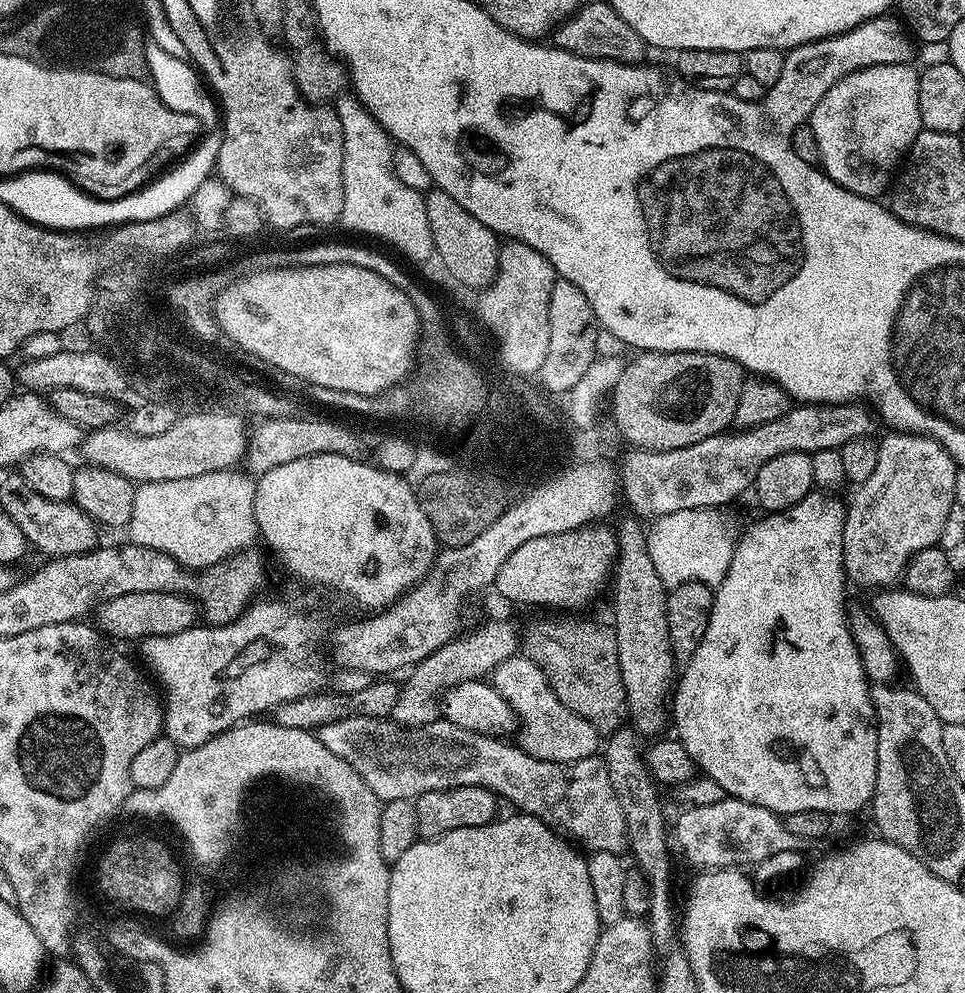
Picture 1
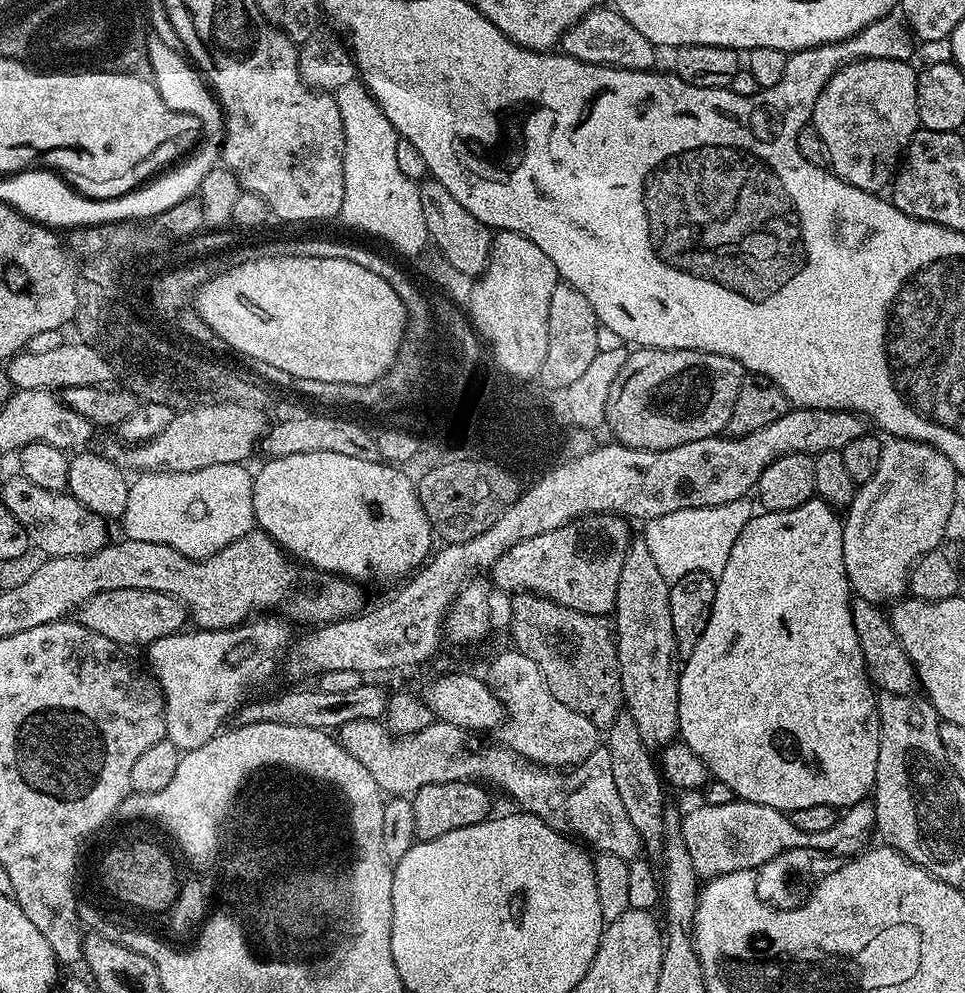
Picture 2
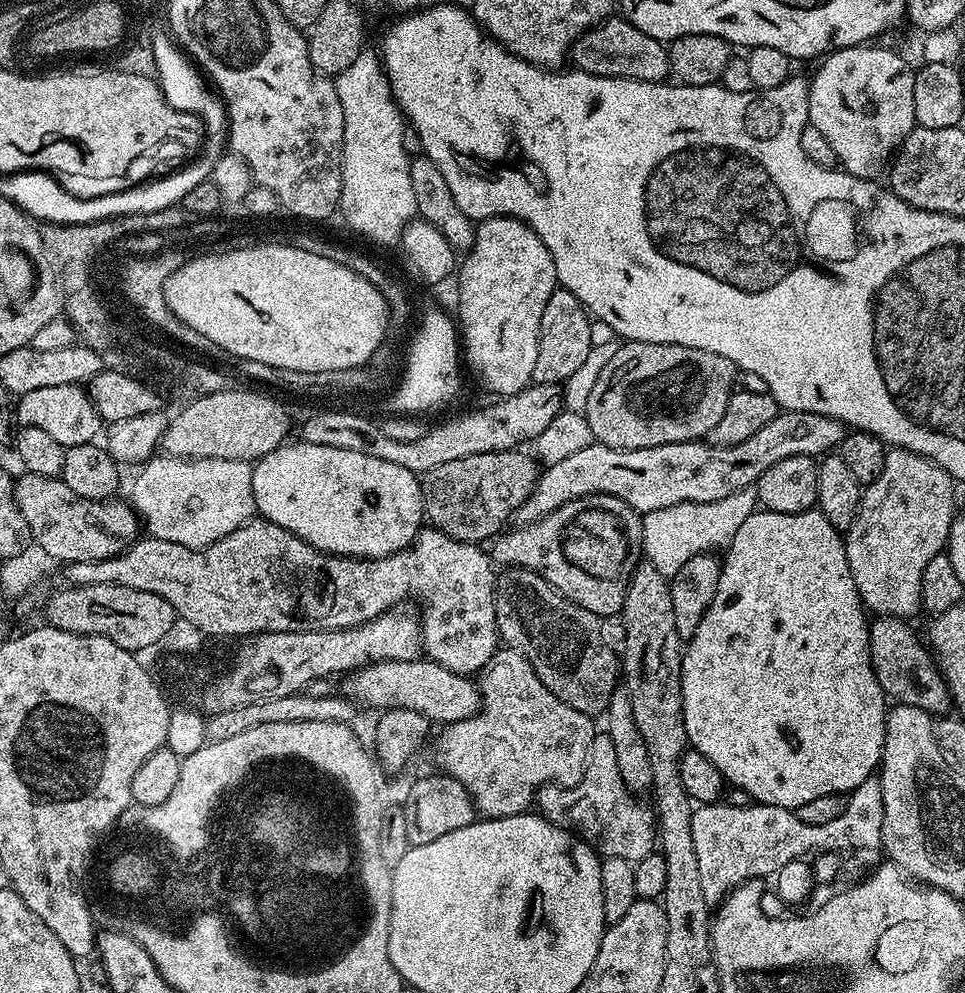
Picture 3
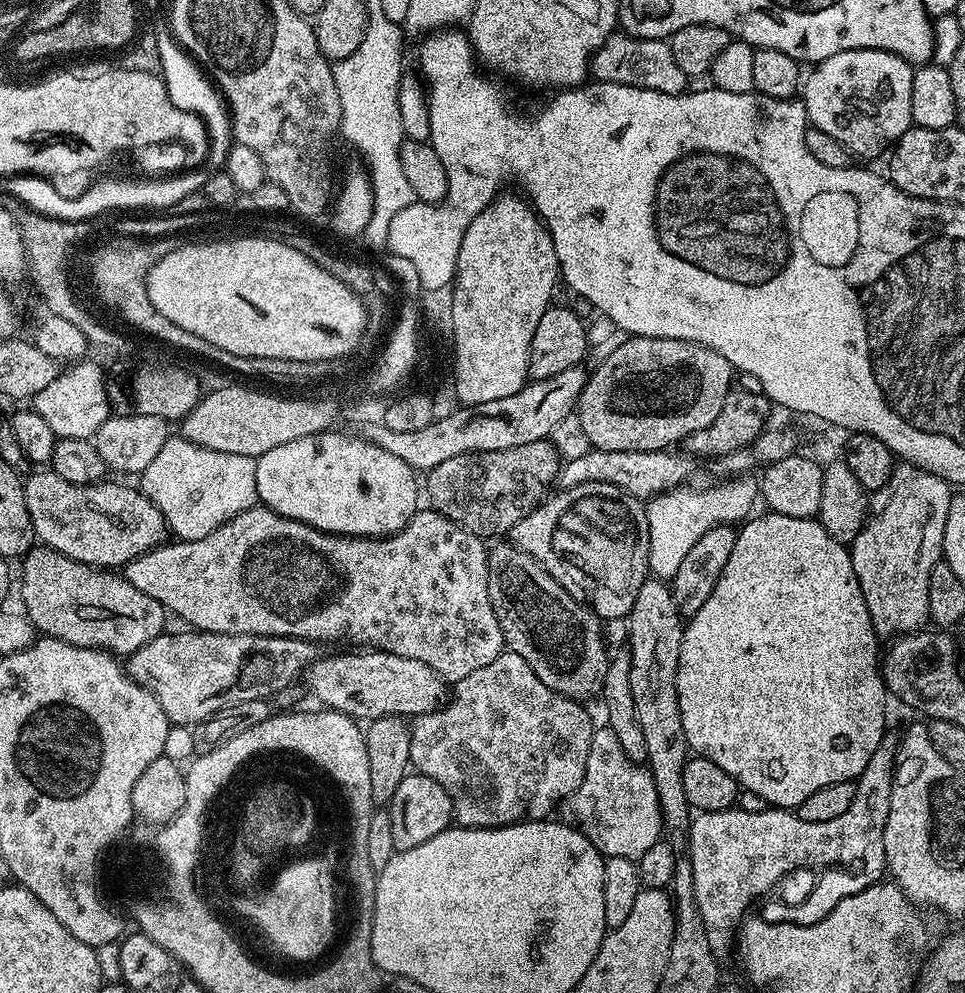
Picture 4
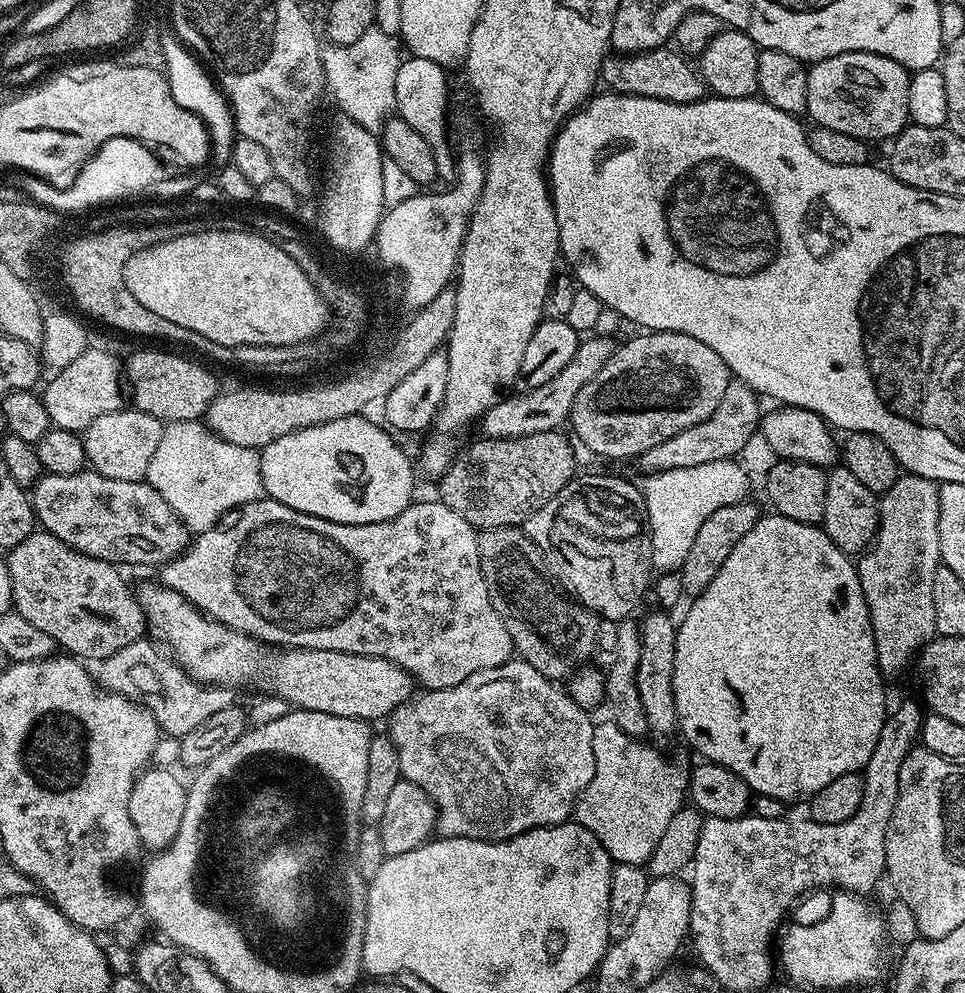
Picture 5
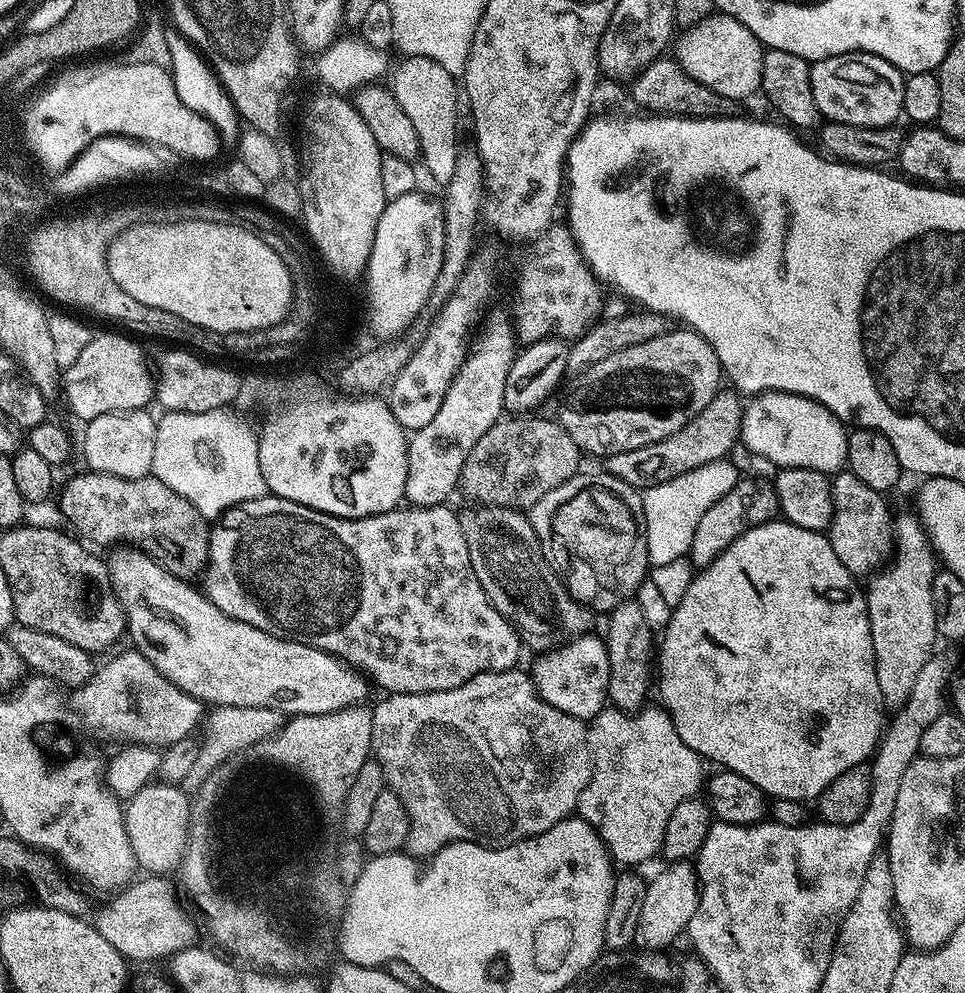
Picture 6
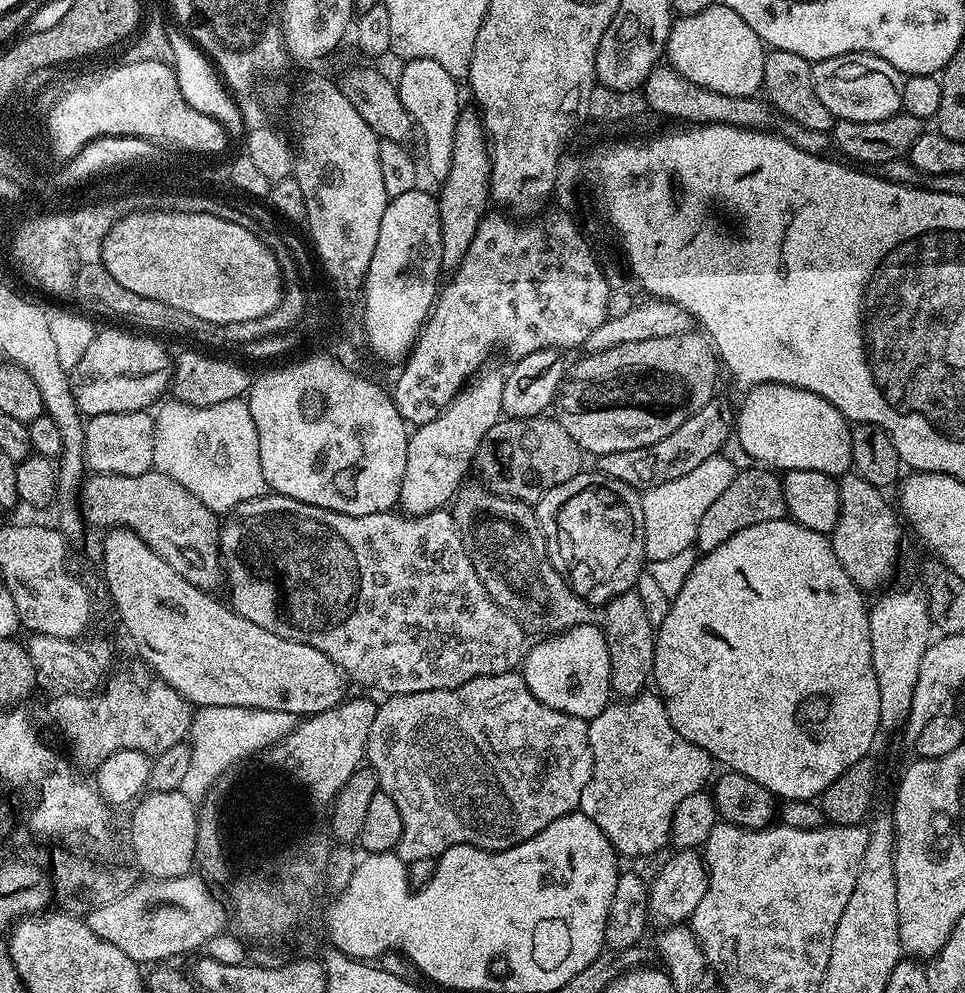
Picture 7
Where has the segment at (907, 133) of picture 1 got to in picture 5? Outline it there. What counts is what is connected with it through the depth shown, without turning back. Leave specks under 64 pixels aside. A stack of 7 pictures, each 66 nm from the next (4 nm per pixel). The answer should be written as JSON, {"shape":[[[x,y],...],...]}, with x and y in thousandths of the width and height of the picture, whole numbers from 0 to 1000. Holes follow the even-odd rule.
{"shape":[[[878,52],[864,58],[845,61],[837,68],[835,83],[836,116],[842,117],[845,124],[852,129],[868,131],[868,135],[881,135],[890,141],[907,143],[907,141],[923,142],[942,124],[939,107],[939,91],[941,90],[942,72],[931,62],[917,56],[901,52]]]}

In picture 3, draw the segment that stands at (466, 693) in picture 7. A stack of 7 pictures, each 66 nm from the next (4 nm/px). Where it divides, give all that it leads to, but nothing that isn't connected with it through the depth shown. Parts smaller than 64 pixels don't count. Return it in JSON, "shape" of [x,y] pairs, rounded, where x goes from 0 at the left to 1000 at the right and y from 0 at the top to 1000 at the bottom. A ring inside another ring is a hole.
{"shape":[[[522,651],[510,660],[502,676],[496,678],[497,713],[487,723],[459,730],[452,745],[452,765],[457,778],[469,781],[487,800],[498,823],[515,826],[541,822],[552,813],[561,794],[579,792],[594,794],[604,783],[609,770],[611,747],[620,740],[615,722],[587,711],[582,703],[574,703],[558,683],[553,671],[541,659]]]}

